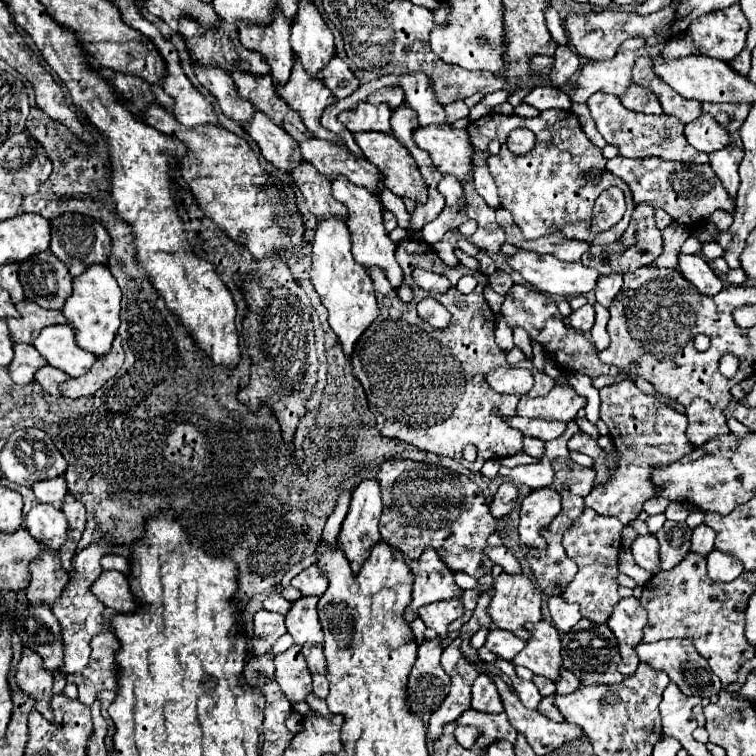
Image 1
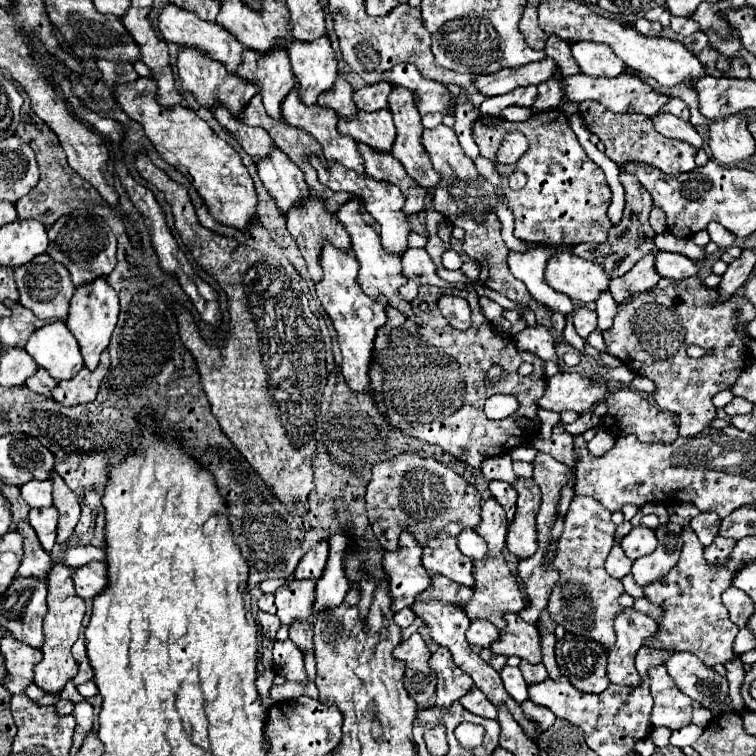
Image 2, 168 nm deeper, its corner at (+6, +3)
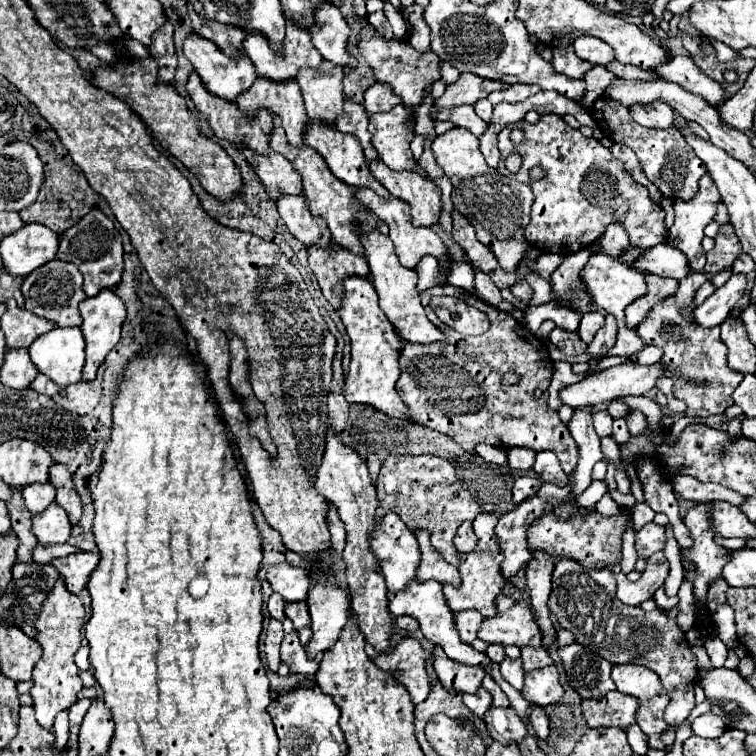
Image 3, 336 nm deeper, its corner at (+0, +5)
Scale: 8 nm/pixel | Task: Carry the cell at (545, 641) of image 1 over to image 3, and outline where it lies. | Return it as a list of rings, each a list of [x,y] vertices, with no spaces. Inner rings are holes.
[[[503,586],[499,596],[495,598],[495,606],[497,616],[485,618],[481,622],[477,638],[489,644],[503,646],[541,646],[541,632],[535,622],[535,616],[515,586]]]

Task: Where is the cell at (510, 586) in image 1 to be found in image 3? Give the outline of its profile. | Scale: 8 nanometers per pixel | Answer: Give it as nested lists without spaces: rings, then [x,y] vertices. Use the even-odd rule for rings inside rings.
[[[479,514],[473,520],[473,528],[477,534],[477,546],[471,552],[459,552],[459,574],[461,574],[461,584],[459,586],[451,586],[451,584],[443,584],[443,594],[447,600],[447,606],[451,610],[477,610],[481,612],[485,618],[487,616],[495,616],[495,596],[499,594],[499,588],[503,588],[503,584],[507,582],[505,578],[501,578],[499,574],[499,562],[503,562],[503,554],[499,552],[499,546],[495,542],[495,522],[499,518],[491,516],[491,514]]]

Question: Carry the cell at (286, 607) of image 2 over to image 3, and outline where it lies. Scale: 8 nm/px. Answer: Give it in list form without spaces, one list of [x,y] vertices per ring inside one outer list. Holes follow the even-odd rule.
[[[279,564],[267,566],[265,578],[271,584],[273,592],[279,592],[287,602],[301,602],[309,592],[309,574],[305,568]]]

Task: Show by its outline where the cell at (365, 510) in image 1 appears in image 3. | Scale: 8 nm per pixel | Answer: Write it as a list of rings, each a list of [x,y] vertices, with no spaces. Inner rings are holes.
[[[329,572],[309,590],[307,606],[313,636],[305,650],[307,658],[317,658],[337,642],[349,618],[349,596],[337,588],[335,574]]]

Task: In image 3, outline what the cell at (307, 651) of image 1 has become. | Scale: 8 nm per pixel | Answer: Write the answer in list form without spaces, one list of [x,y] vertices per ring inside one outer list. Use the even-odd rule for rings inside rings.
[[[285,602],[285,616],[291,618],[291,622],[295,624],[295,630],[299,630],[301,626],[309,626],[309,610],[307,610],[307,602]]]

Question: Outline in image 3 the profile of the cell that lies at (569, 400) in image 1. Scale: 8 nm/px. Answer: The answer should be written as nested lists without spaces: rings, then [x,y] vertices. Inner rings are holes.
[[[627,362],[627,364],[621,364],[621,366],[613,366],[613,368],[607,368],[607,370],[601,370],[577,384],[571,384],[567,388],[563,388],[559,392],[561,396],[561,402],[573,406],[573,408],[579,408],[579,406],[597,406],[601,402],[611,402],[615,398],[621,398],[621,396],[643,396],[647,394],[655,382],[665,376],[665,366],[663,364],[653,364],[653,366],[641,366],[637,362]]]

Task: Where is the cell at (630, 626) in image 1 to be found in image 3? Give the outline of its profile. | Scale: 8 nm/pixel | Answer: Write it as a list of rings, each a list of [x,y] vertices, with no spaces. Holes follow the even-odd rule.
[[[613,666],[613,682],[621,694],[629,694],[639,700],[635,722],[647,736],[647,746],[663,750],[661,734],[669,728],[663,720],[663,710],[669,704],[669,694],[663,690],[659,676],[645,666]]]

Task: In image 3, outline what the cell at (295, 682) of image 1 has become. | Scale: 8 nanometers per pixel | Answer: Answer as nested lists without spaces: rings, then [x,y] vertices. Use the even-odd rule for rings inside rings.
[[[295,630],[285,634],[285,638],[281,642],[281,662],[285,662],[293,674],[305,674],[305,676],[313,676],[319,668],[319,664],[315,660],[307,660],[307,654],[305,654]]]

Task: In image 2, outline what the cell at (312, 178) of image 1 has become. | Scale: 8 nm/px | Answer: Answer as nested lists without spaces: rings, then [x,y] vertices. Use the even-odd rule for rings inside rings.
[[[315,194],[307,196],[301,204],[293,206],[285,216],[287,216],[287,228],[289,228],[289,232],[293,234],[293,238],[297,240],[297,244],[299,244],[299,248],[301,248],[301,252],[303,252],[303,258],[307,260],[309,274],[311,274],[313,282],[321,280],[321,266],[317,264],[321,240],[329,240],[333,246],[337,246],[337,248],[341,248],[341,250],[349,250],[349,248],[351,248],[351,244],[349,244],[349,234],[345,232],[343,224],[337,220],[337,216],[331,214],[331,212],[327,212],[323,200],[321,200],[319,196],[315,196]]]

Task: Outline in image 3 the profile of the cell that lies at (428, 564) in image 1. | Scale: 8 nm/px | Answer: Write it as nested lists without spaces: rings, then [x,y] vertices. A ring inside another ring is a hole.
[[[385,514],[381,522],[375,524],[375,530],[371,532],[371,542],[369,542],[371,552],[377,558],[377,564],[381,568],[383,578],[387,580],[387,588],[391,592],[399,592],[403,590],[403,586],[407,586],[407,582],[411,578],[415,578],[415,572],[419,568],[419,546],[415,542],[415,536],[411,534],[411,530],[405,526],[405,522],[397,516],[397,514]]]

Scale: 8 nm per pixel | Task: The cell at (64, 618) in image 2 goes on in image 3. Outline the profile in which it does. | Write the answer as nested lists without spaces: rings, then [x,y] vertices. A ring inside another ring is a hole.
[[[59,578],[55,582],[53,592],[49,594],[49,598],[43,602],[41,606],[41,614],[39,620],[35,624],[37,636],[35,640],[41,644],[41,658],[33,668],[33,688],[31,688],[31,698],[33,698],[33,708],[35,708],[35,716],[37,722],[45,728],[51,730],[55,716],[63,710],[69,710],[71,704],[75,704],[77,700],[77,692],[83,688],[79,674],[79,668],[73,662],[75,652],[81,646],[81,628],[85,624],[85,608],[83,602],[79,600],[79,596],[71,594],[65,586],[63,586],[63,578]]]

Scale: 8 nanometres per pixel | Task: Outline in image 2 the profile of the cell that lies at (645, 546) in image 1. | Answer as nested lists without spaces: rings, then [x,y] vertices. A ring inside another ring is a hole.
[[[637,526],[633,528],[627,536],[623,536],[621,540],[621,548],[625,550],[625,554],[631,558],[631,560],[637,560],[645,554],[651,554],[657,546],[657,538],[655,538],[655,532],[651,528],[645,528],[645,526]]]

